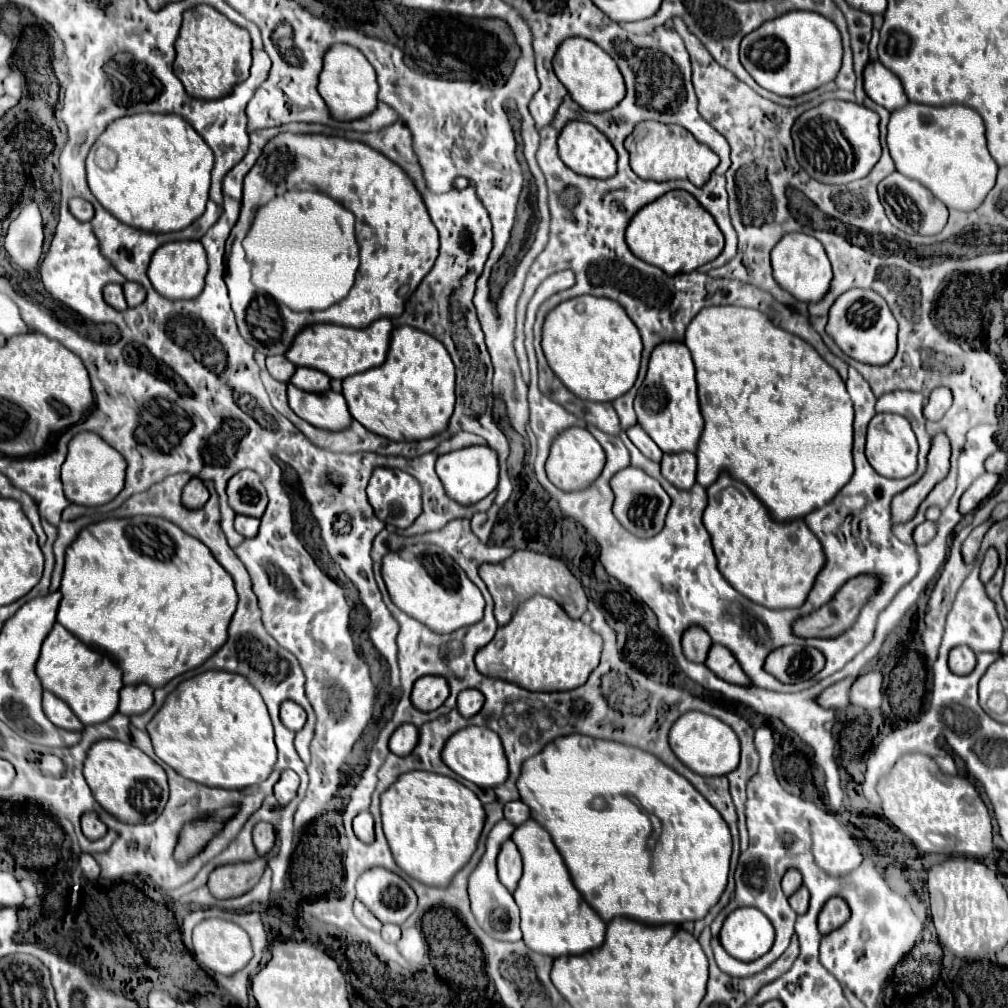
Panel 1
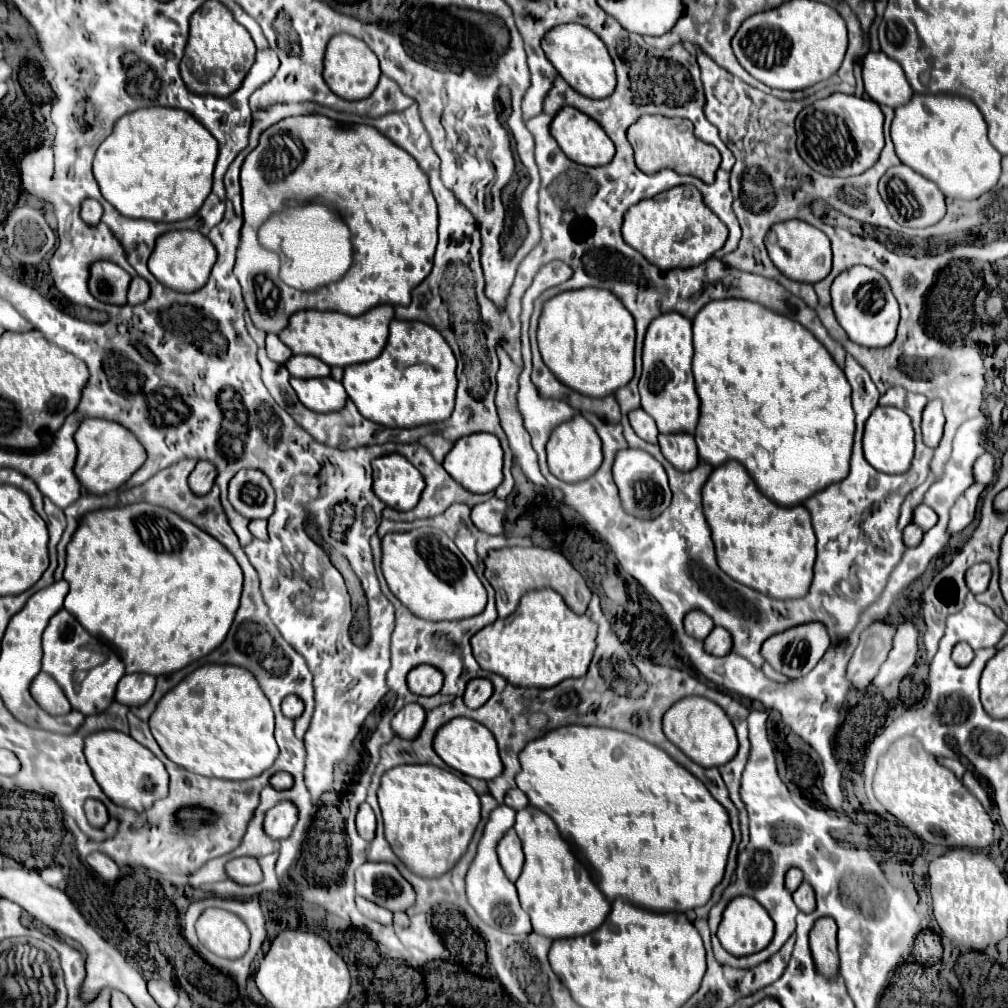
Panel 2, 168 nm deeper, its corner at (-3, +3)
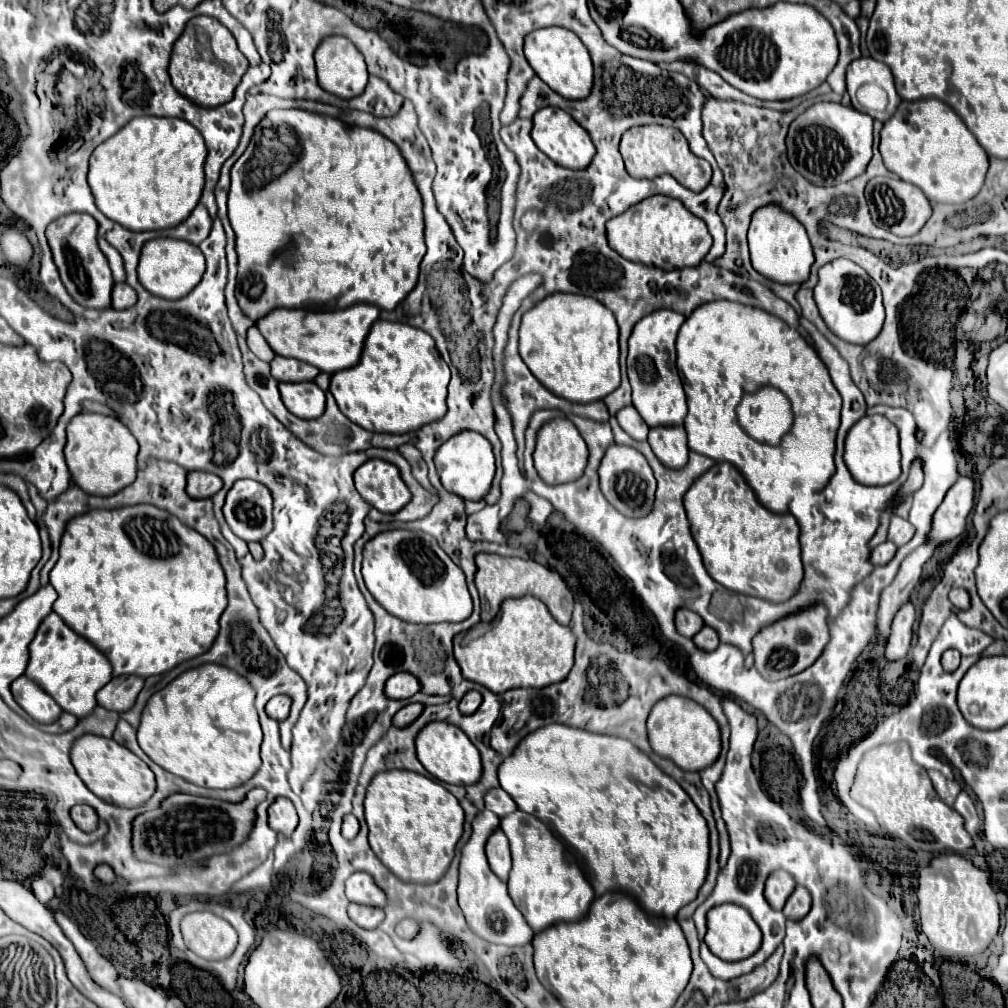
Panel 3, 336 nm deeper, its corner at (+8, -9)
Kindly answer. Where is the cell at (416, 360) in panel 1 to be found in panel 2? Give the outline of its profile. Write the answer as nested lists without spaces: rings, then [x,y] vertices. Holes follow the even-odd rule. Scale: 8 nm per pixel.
[[[392,319],[384,351],[368,361],[348,365],[342,385],[358,411],[384,427],[418,427],[452,415],[456,397],[456,357],[444,337],[422,321]]]

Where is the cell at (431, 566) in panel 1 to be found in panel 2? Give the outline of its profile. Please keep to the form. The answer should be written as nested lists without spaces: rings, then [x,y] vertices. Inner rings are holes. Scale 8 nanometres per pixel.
[[[420,527],[406,533],[388,533],[382,537],[382,575],[390,591],[420,619],[426,621],[456,621],[474,617],[486,607],[486,587],[474,573],[468,559],[448,539],[448,535],[434,527]]]

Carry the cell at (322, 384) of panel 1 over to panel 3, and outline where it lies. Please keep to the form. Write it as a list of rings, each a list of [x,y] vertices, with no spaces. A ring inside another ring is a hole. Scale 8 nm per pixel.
[[[275,357],[271,363],[271,375],[279,383],[301,383],[301,381],[313,381],[317,377],[317,367],[309,363],[301,363],[297,359],[287,357]]]

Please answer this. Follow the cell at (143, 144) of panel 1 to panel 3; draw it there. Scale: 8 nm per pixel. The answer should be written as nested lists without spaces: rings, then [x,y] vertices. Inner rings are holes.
[[[133,117],[121,131],[103,141],[89,159],[89,187],[97,209],[131,231],[155,231],[175,227],[189,217],[203,191],[203,163],[207,149],[201,133],[181,119]]]

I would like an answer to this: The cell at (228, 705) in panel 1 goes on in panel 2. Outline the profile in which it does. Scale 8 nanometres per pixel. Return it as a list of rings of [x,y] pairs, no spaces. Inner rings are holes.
[[[206,663],[186,675],[158,701],[150,731],[170,761],[204,777],[252,779],[272,767],[278,755],[270,701],[256,677],[238,665]]]

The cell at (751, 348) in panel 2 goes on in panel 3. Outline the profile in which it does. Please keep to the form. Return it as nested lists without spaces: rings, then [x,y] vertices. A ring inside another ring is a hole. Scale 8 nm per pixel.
[[[705,303],[685,319],[676,339],[677,369],[683,377],[689,413],[685,417],[687,445],[691,451],[711,457],[713,461],[727,461],[741,471],[749,487],[755,491],[759,503],[773,513],[787,513],[789,501],[799,493],[821,491],[835,473],[835,437],[839,429],[841,395],[835,389],[829,371],[823,367],[817,351],[805,343],[797,331],[767,311],[745,307],[741,303]],[[761,387],[777,387],[791,403],[793,425],[783,435],[779,445],[759,443],[747,435],[737,423],[737,405],[745,393],[757,393]]]

